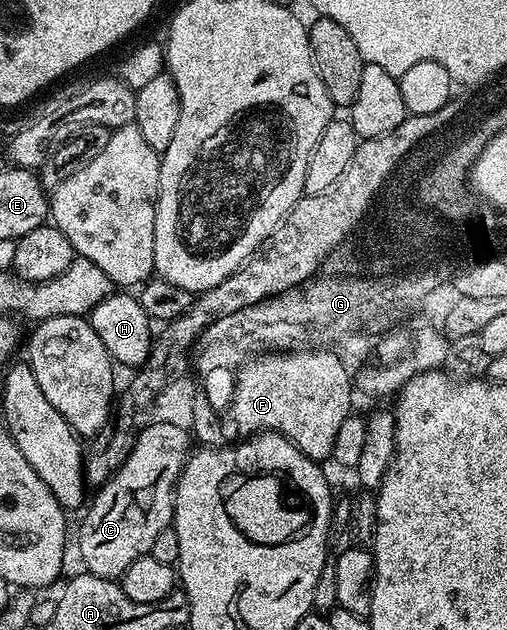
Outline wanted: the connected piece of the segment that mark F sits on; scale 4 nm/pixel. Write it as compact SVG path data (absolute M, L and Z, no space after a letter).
M330 349L284 351L244 357L234 367L235 380L225 388L227 398L198 399L191 430L202 445L228 447L241 437L270 431L281 433L315 461L330 459L339 426L354 411L354 381Z

